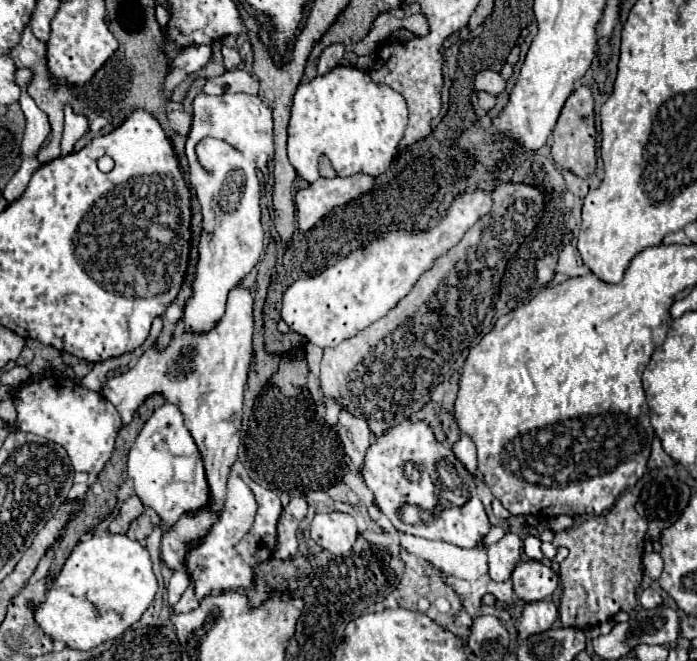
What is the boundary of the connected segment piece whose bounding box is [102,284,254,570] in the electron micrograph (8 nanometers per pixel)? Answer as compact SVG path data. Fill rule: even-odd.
M244 284L232 288L228 294L226 314L210 332L186 332L170 340L164 350L156 346L148 348L128 372L114 376L102 388L102 394L108 402L114 404L122 418L122 426L130 424L134 412L142 406L146 396L162 392L166 402L174 404L182 416L184 424L190 430L206 468L206 478L210 484L212 506L200 510L192 516L182 516L178 524L162 536L162 556L166 566L172 570L184 570L186 552L210 530L218 520L222 502L226 496L226 478L232 462L237 459L242 432L242 402L248 382L248 370L252 362L252 304L254 296Z

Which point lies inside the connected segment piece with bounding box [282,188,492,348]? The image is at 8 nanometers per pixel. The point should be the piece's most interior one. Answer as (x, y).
(347, 297)

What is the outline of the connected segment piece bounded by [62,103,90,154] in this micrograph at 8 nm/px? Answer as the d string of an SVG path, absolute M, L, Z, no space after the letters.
M67 103L64 108L64 140L62 140L62 152L68 154L74 150L74 144L88 132L90 122L86 116L78 116L72 112Z

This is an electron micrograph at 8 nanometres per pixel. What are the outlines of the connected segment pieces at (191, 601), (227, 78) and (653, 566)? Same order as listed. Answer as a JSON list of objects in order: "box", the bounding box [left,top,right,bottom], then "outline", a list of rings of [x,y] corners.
[{"box":[172,584,198,614],"outline":[[[190,584],[188,590],[182,594],[182,598],[172,606],[172,612],[174,614],[186,614],[186,612],[192,612],[194,608],[198,608],[198,600],[194,598],[194,590]]]},{"box":[202,70,258,94],"outline":[[[230,70],[222,76],[210,78],[202,90],[204,94],[258,94],[258,80],[244,70]]]},{"box":[642,552,662,580],"outline":[[[652,552],[652,554],[644,554],[644,560],[642,560],[642,568],[644,568],[644,574],[648,574],[652,580],[658,580],[660,574],[662,574],[662,558],[660,554]]]}]

